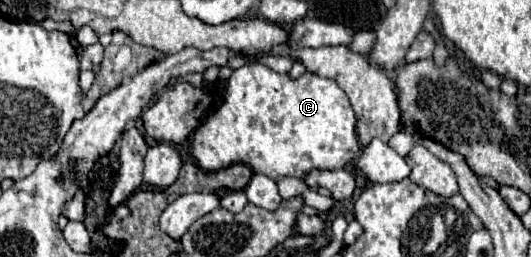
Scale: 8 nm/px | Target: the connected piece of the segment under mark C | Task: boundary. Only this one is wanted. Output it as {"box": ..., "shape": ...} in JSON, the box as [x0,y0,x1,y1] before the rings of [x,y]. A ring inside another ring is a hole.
{"box":[192,62,360,180],"shape":[[[250,62],[232,72],[224,84],[224,102],[194,130],[192,156],[206,172],[216,172],[232,164],[246,164],[252,168],[252,172],[266,174],[272,180],[278,176],[302,178],[304,172],[310,172],[312,168],[344,168],[344,164],[350,162],[360,150],[354,128],[354,110],[334,80],[318,78],[310,72],[292,80],[288,74],[278,74],[266,64]]]}

